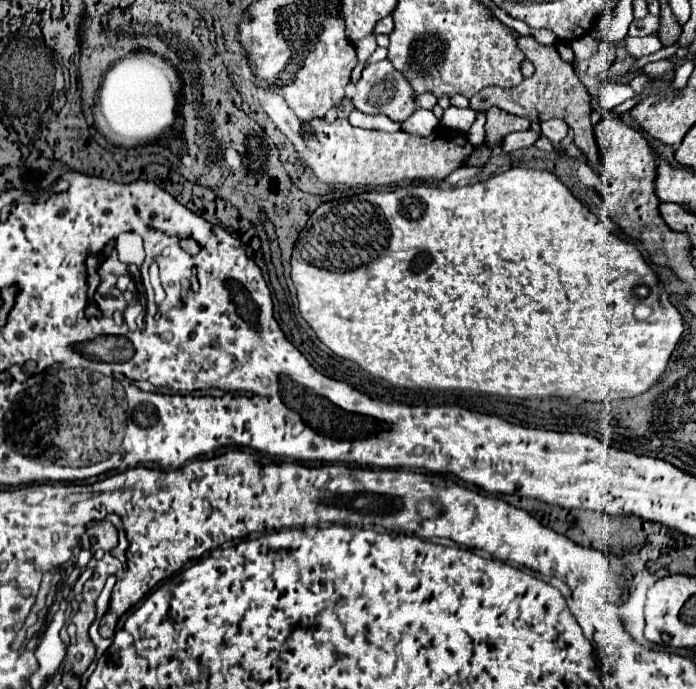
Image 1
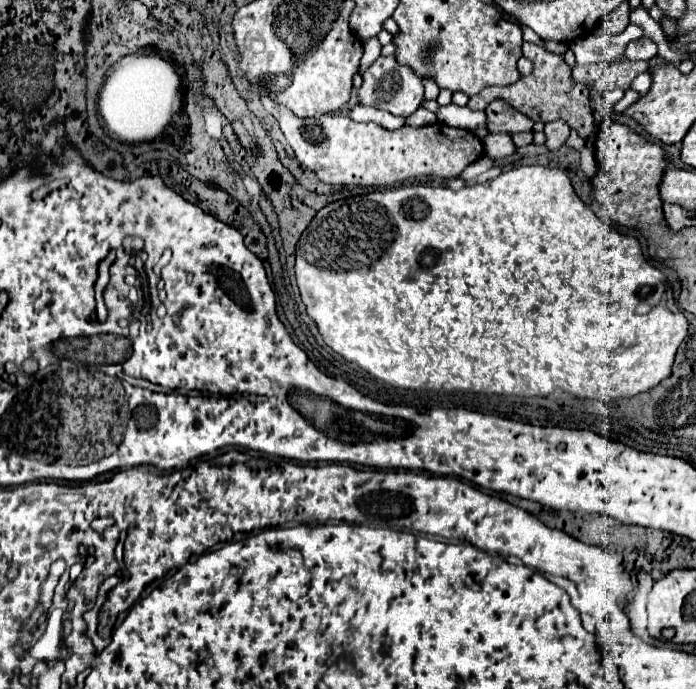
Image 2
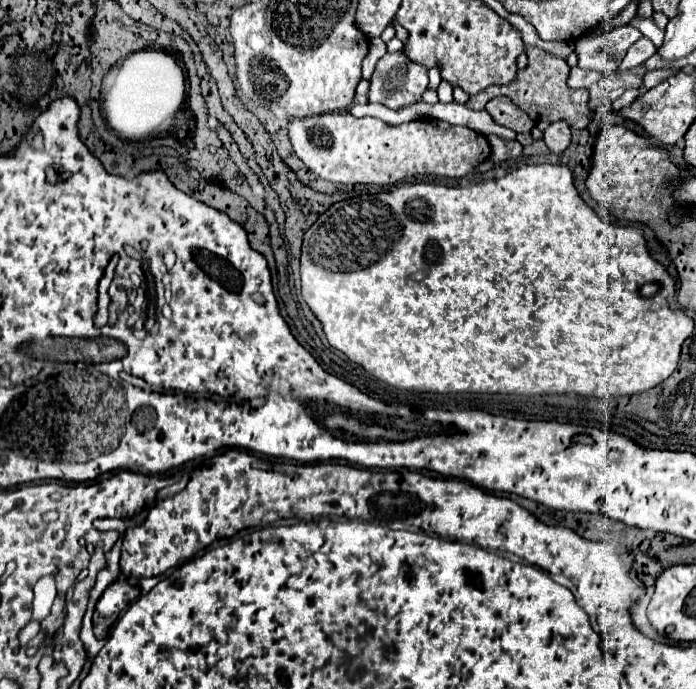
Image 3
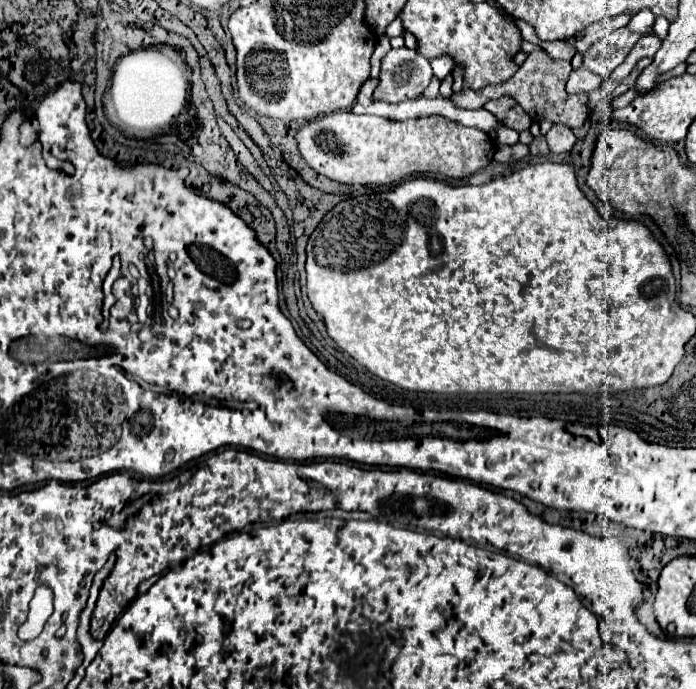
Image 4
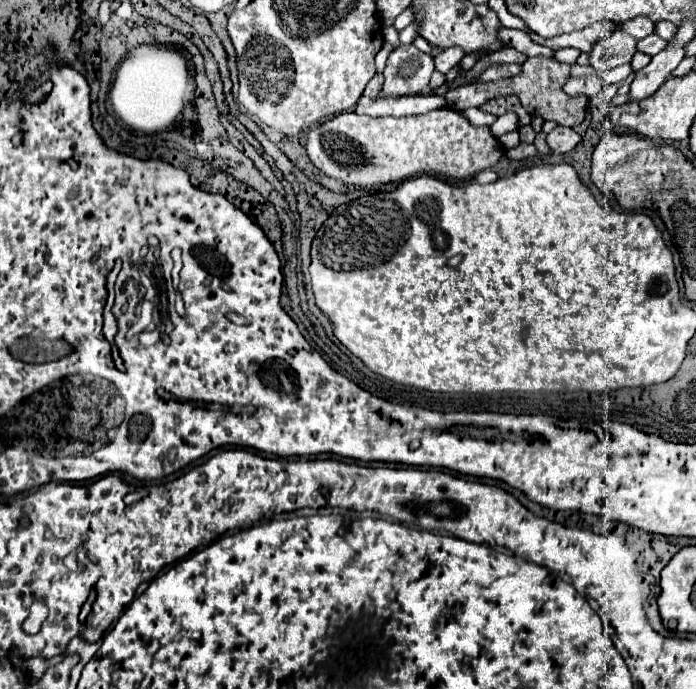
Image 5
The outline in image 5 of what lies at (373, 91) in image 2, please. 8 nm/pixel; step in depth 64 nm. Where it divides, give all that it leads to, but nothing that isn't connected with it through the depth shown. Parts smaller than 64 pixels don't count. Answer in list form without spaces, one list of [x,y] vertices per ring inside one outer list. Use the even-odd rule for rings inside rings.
[[[412,44],[398,46],[390,52],[384,68],[384,84],[380,96],[400,98],[414,96],[428,88],[430,76],[434,72],[432,56],[418,50]]]

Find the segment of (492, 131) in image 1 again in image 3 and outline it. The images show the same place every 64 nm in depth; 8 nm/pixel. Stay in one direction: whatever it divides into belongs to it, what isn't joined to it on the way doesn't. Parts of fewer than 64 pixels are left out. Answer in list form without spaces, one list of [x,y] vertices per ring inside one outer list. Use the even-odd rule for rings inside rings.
[[[500,96],[494,98],[486,104],[486,112],[492,116],[492,120],[500,126],[506,126],[514,132],[530,132],[534,122],[528,118],[526,112],[522,112],[520,108],[516,108],[516,104],[512,104],[512,100]]]

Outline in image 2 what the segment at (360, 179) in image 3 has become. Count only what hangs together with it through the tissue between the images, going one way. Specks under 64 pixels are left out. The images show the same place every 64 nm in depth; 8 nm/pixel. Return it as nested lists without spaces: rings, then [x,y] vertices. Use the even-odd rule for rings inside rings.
[[[276,104],[274,116],[300,164],[328,184],[392,186],[406,178],[420,176],[456,178],[470,162],[484,154],[482,142],[472,132],[440,122],[424,128],[402,126],[390,132],[378,124],[358,124],[350,116],[340,114],[298,118],[280,104]]]

